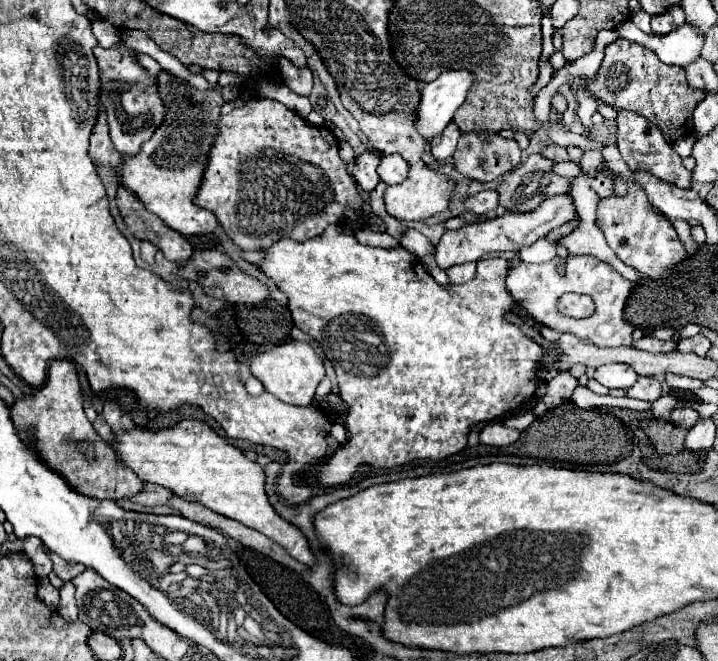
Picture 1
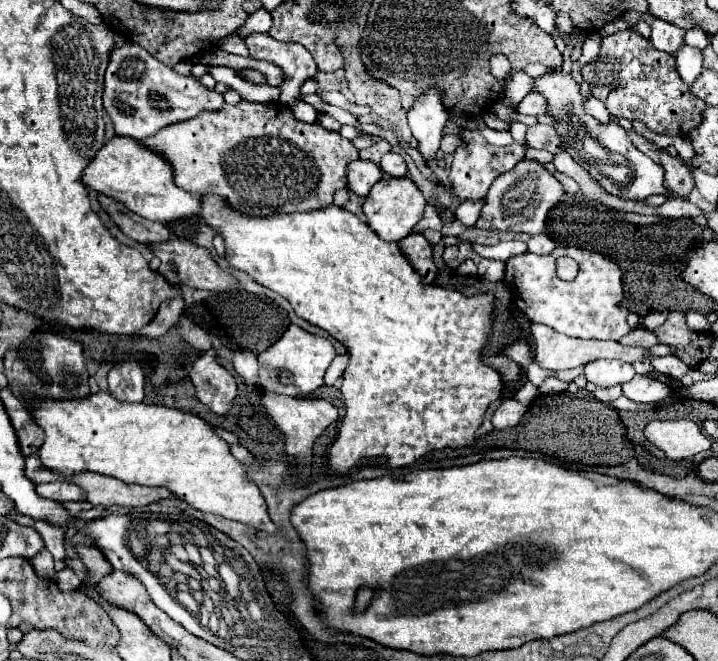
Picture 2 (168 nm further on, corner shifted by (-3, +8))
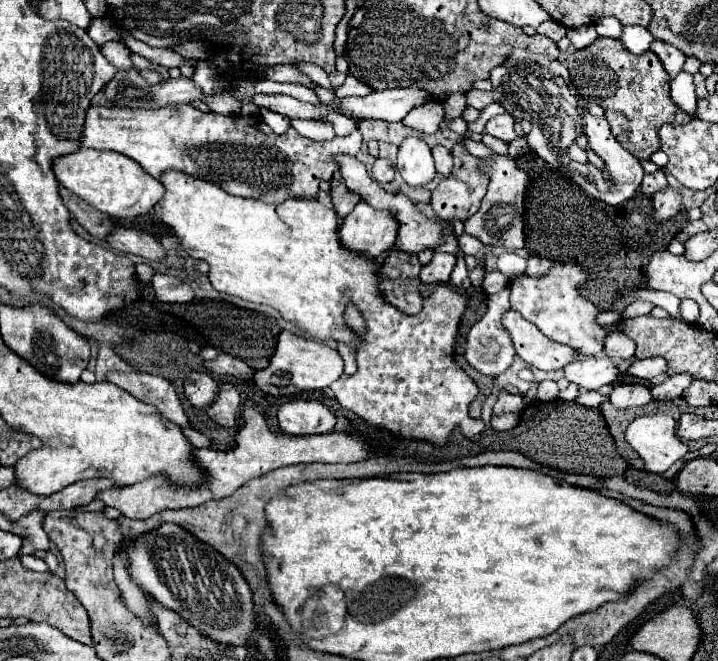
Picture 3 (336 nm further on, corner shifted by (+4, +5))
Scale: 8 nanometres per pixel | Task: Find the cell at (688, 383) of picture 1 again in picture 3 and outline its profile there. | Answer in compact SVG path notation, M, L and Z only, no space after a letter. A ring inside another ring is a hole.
M649 357L649 359L641 359L641 361L635 361L629 369L627 369L631 375L639 377L639 379L653 379L657 375L663 375L667 373L667 361L661 359L661 357Z

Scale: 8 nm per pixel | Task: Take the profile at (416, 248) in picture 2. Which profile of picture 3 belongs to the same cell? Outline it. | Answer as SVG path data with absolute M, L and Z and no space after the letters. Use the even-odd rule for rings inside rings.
M393 249L381 265L383 285L387 301L407 315L417 315L423 307L423 297L419 295L419 271L421 263L417 255L405 255L405 251Z

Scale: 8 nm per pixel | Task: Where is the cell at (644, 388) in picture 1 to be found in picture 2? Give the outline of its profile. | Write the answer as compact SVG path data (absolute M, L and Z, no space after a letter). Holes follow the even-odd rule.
M636 374L630 382L622 384L622 394L626 398L630 398L632 402L640 402L640 404L658 404L660 400L668 398L672 392L666 384L644 376L644 374Z

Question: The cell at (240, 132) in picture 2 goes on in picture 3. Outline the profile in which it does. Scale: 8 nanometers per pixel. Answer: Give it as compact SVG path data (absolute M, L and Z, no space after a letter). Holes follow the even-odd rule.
M91 105L85 119L85 129L81 137L83 147L91 149L109 149L123 153L137 161L149 175L161 179L161 175L169 169L187 173L191 177L207 179L219 185L229 195L245 197L245 199L261 199L263 203L283 203L285 199L309 199L315 201L319 195L319 183L329 181L331 175L337 171L337 163L333 159L337 155L357 155L361 149L361 133L353 131L345 137L335 137L331 141L313 141L299 135L295 129L289 129L283 135L277 135L261 115L217 115L217 113L203 113L195 107L163 107L163 109L129 109L129 107L115 107L115 105Z

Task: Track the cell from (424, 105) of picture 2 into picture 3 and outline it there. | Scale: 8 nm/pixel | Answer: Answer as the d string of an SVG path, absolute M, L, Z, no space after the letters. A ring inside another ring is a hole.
M409 135L401 141L395 167L411 187L427 185L437 173L429 145L417 135Z

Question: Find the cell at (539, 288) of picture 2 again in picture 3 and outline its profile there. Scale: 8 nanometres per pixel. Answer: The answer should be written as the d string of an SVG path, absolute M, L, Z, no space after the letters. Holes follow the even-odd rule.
M553 263L551 271L543 277L529 277L527 273L519 275L509 281L511 309L537 325L549 339L565 343L581 355L601 355L609 331L597 321L601 309L581 295L581 283L585 283L585 279L589 279L589 275L585 275L577 263Z

